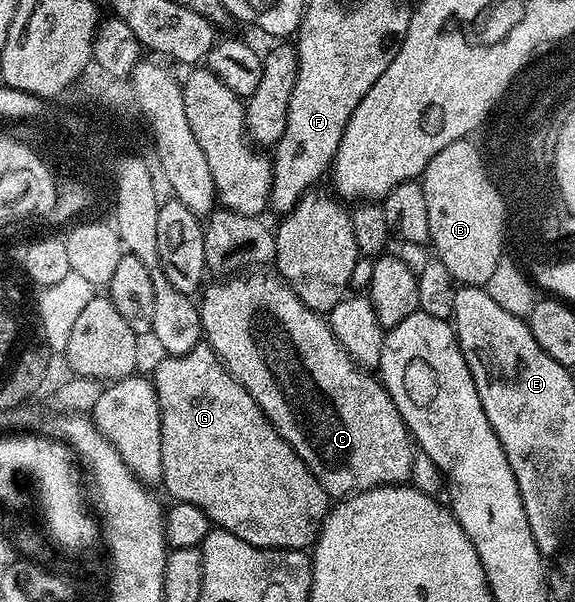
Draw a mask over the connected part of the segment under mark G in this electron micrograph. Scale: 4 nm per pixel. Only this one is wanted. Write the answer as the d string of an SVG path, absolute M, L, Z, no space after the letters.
M207 343L197 344L184 356L165 355L161 359L162 361L154 367L153 373L151 372L151 380L157 392L159 411L161 412L161 434L163 435L163 475L161 480L163 489L173 496L172 500L191 503L195 507L199 507L199 511L203 511L203 515L207 515L216 528L226 529L231 535L239 535L239 539L243 539L243 543L251 543L260 549L305 551L316 545L317 536L321 534L321 524L325 522L325 517L331 508L331 498L328 493L323 491L319 479L315 479L315 475L309 470L304 459L293 450L292 444L288 440L285 442L286 438L278 433L277 428L265 417L265 410L257 404L256 396L248 393L243 387L243 383L239 383L233 378L233 374L227 371L225 364L217 358L215 351Z

